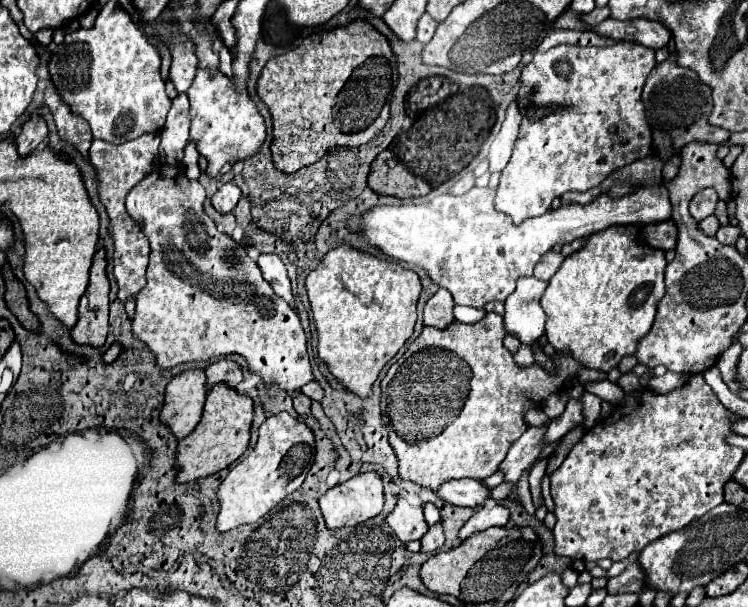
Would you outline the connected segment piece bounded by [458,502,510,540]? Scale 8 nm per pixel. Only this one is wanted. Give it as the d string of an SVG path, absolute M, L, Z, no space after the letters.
M488 502L486 506L482 506L458 532L458 538L460 540L466 540L468 536L476 534L476 532L482 532L486 528L492 528L492 526L504 526L508 522L508 510L496 502Z

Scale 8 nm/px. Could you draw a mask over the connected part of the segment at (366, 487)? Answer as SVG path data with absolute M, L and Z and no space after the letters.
M374 472L358 474L350 478L348 482L330 488L322 498L320 498L320 510L326 522L326 528L338 530L344 526L358 526L382 512L384 506L384 490L382 490L382 478Z

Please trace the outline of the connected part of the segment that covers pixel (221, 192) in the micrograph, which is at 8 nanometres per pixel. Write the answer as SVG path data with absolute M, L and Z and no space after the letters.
M232 182L222 184L222 186L218 188L218 192L212 196L212 206L214 206L220 214L228 214L228 212L234 210L234 206L236 206L238 200L240 200L240 196L242 196L242 192L240 192L240 188L238 188L236 184L232 184Z

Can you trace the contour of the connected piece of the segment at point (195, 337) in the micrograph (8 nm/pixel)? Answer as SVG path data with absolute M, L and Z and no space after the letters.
M166 164L158 166L152 176L146 176L128 192L126 210L142 226L152 248L146 272L148 282L144 292L136 298L132 334L148 346L160 368L238 354L246 358L248 370L262 378L268 388L268 396L276 396L280 392L292 394L306 382L314 380L308 364L306 334L300 326L298 314L288 306L288 302L272 292L258 264L246 256L244 246L236 244L224 232L218 232L216 224L202 210L204 196L200 182L188 180L182 166L172 168Z

